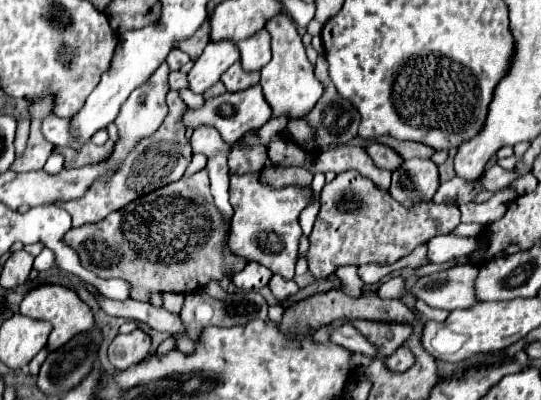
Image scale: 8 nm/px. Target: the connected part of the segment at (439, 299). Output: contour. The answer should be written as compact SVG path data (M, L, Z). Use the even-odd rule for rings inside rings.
M459 265L449 271L439 271L419 277L409 289L415 299L423 299L433 309L465 309L477 303L473 281L477 275L475 265Z

